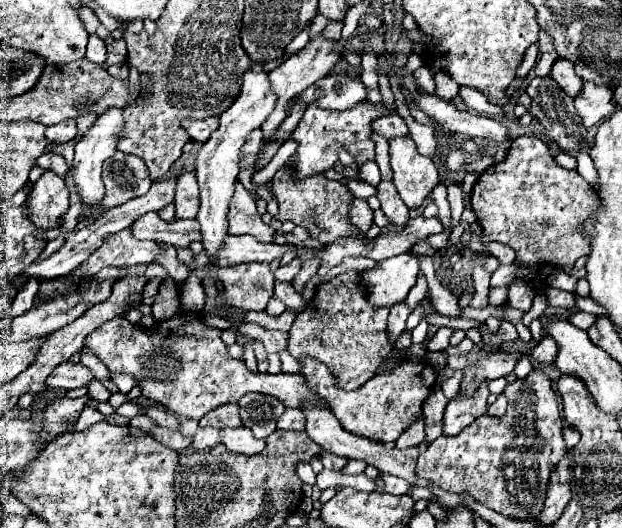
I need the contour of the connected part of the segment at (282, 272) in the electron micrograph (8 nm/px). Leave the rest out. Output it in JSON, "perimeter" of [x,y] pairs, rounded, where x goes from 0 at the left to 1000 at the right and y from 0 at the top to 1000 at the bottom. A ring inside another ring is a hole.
{"perimeter":[[[476,487],[476,491],[469,491],[463,502],[447,506],[447,509],[441,513],[441,525],[450,528],[450,532],[469,532],[469,528],[479,521],[482,509],[486,509],[486,494]]]}

